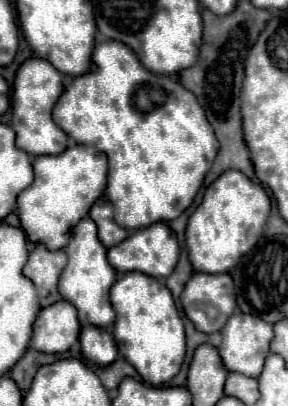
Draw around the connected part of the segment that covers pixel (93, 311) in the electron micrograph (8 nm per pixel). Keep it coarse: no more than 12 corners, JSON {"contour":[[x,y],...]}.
{"contour":[[84,217],[60,275],[62,299],[82,325],[108,327],[116,271]]}

